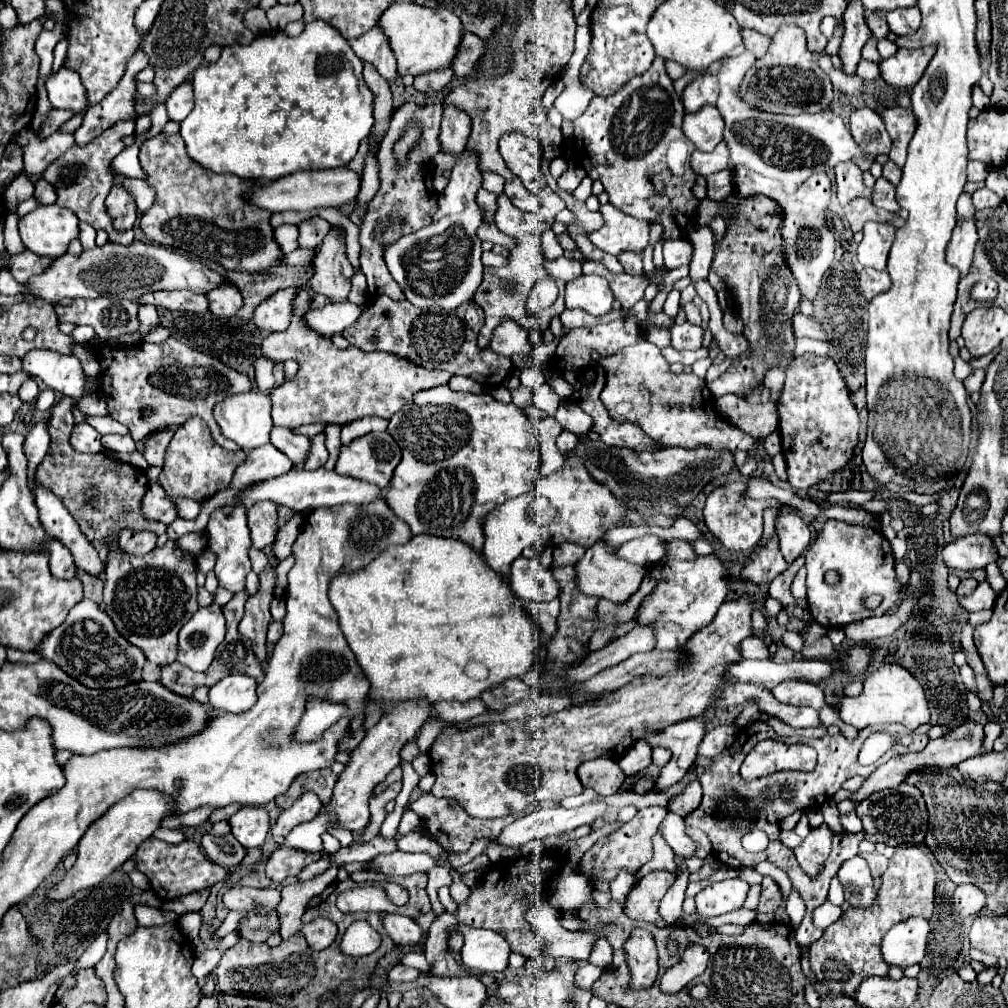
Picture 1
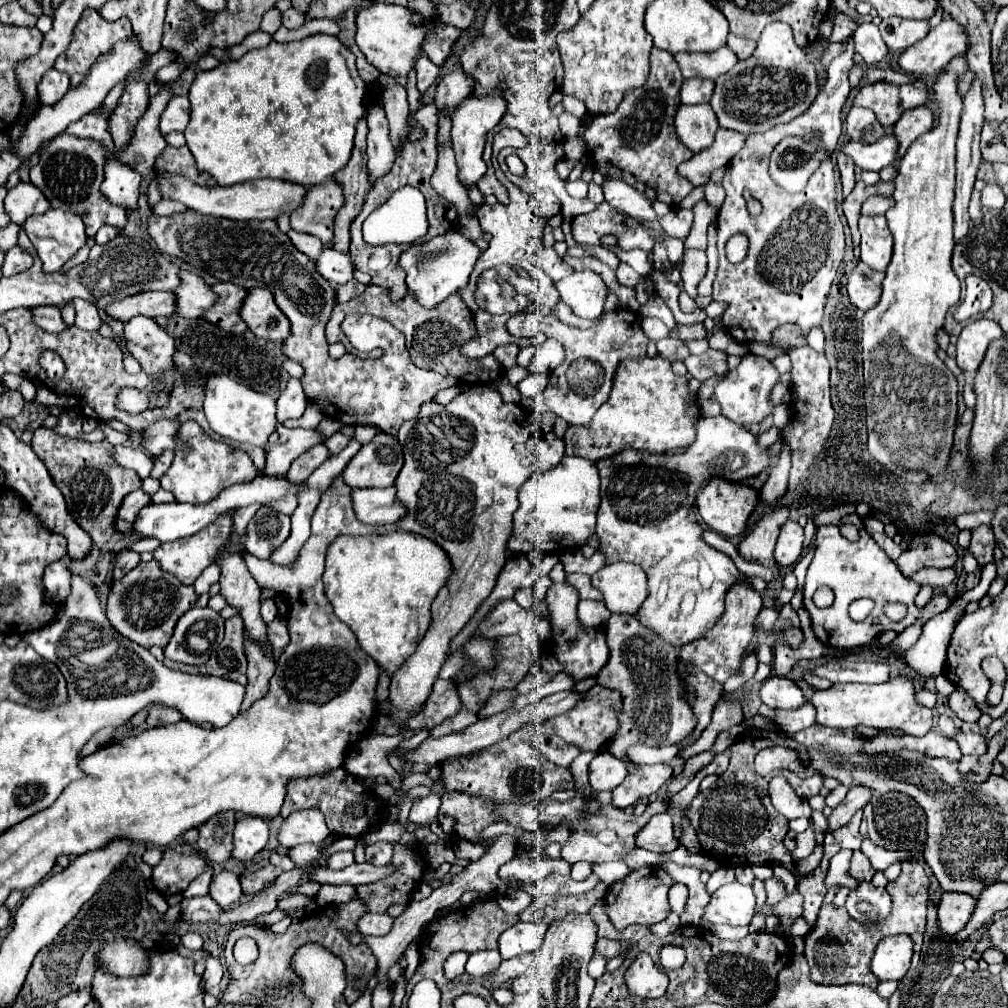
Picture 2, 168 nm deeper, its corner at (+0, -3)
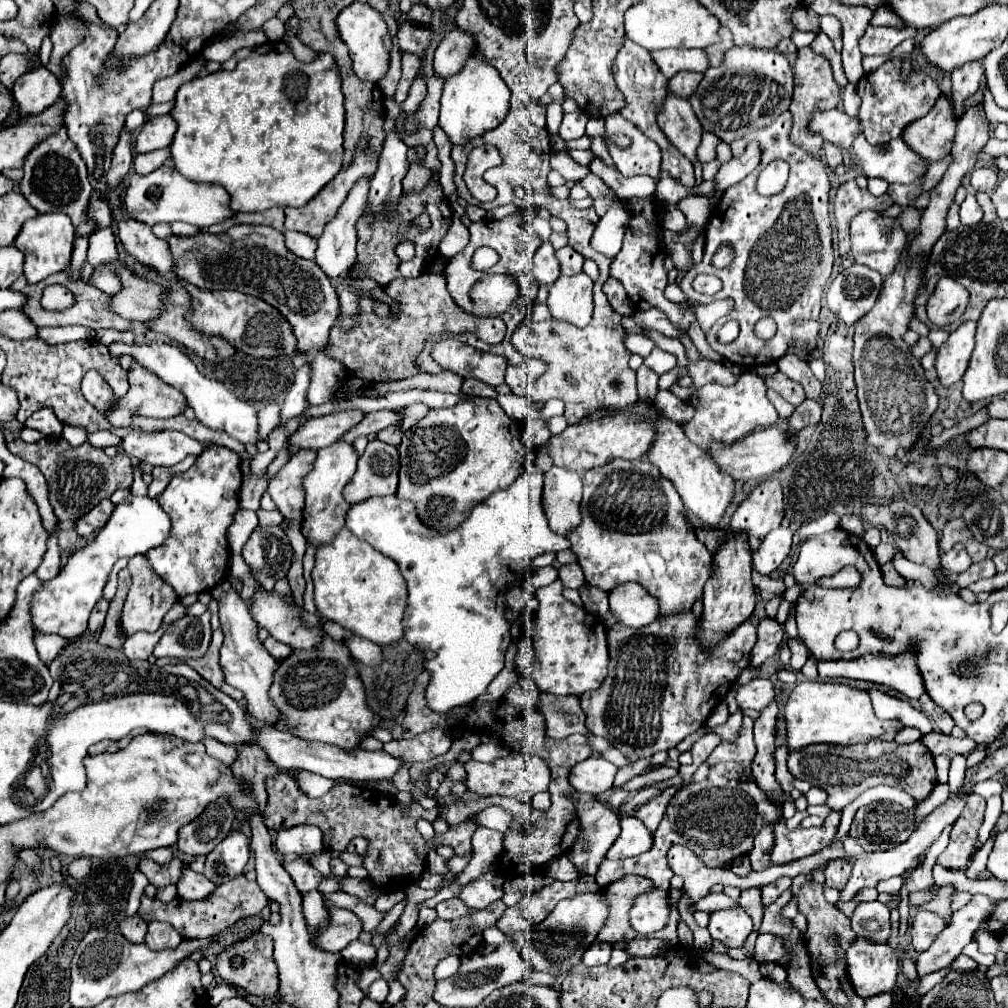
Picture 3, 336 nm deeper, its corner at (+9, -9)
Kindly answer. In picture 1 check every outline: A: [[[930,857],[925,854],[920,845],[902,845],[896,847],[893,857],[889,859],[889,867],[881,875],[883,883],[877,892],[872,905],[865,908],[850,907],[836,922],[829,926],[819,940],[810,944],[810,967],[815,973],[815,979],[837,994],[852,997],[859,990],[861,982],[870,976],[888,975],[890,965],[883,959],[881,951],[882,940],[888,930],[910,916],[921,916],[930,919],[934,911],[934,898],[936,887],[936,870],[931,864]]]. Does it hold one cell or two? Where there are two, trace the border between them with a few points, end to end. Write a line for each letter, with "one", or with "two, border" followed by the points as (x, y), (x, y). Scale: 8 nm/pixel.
A: one

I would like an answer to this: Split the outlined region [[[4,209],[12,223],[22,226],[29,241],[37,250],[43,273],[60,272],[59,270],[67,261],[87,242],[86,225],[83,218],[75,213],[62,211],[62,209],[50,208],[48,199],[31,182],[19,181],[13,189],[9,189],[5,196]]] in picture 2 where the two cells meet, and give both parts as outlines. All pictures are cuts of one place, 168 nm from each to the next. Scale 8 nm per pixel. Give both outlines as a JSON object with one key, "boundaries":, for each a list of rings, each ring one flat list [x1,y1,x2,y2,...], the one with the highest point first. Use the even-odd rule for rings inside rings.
{"boundaries":[[[19,181,13,189,7,191,4,209,12,223,22,226,30,215,45,213,50,209,50,204,40,189,35,188,31,182]],[[50,208,45,213,30,215,22,225,29,241,37,250,37,255,42,263,43,273,56,273,69,261,75,253,87,242,86,225,83,218,62,211,62,209]]]}

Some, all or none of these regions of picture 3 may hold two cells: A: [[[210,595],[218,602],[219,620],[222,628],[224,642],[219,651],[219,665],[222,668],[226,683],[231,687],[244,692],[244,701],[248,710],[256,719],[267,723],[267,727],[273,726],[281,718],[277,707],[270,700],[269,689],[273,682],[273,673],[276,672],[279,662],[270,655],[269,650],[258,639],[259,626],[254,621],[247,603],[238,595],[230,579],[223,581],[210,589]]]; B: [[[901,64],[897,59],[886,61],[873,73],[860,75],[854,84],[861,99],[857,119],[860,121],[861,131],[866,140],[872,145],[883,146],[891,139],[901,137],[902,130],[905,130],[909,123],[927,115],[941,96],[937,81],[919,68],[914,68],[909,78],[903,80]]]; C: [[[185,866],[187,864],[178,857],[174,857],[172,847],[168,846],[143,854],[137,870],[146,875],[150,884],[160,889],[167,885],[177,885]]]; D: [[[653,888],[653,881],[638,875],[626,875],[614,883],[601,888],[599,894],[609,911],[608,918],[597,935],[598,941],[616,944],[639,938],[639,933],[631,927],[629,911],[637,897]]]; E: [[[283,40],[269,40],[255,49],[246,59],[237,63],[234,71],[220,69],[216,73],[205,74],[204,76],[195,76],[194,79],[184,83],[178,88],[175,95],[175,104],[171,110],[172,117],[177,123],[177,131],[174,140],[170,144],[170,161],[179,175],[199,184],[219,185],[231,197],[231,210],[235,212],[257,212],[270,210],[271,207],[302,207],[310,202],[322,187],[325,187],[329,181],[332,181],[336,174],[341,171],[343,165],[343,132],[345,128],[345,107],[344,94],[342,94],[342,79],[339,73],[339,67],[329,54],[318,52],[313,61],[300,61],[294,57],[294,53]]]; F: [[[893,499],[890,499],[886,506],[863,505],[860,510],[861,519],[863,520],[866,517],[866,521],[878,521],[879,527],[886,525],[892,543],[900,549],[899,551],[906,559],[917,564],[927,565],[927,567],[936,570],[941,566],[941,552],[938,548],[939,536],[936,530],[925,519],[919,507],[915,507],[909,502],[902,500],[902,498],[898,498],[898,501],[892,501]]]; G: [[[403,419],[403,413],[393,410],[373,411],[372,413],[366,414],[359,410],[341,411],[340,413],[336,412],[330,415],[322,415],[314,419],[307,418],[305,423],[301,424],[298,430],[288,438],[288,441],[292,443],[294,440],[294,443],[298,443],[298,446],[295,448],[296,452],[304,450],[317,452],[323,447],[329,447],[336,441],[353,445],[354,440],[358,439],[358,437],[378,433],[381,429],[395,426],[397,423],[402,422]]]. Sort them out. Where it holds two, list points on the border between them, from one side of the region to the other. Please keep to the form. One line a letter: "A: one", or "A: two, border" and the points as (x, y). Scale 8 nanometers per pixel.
A: one
B: one
C: two, border (142, 857), (149, 857), (162, 863), (174, 857)
D: one
E: one
F: one
G: two, border (365, 414), (352, 427), (339, 440)

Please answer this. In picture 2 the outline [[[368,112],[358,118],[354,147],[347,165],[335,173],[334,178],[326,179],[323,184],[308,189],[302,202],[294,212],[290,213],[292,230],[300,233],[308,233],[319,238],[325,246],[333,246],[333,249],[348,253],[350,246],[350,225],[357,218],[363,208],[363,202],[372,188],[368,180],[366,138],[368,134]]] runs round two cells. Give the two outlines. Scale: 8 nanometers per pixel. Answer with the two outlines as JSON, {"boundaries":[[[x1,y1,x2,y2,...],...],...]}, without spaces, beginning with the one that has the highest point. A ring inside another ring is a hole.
{"boundaries":[[[368,112,358,118,354,147,347,165,335,173,334,180,344,189,344,205,334,221,333,249,348,253,350,246,350,225,363,208,363,202,372,188,368,180,366,138,368,134]],[[334,178,308,189,302,202,290,213,292,230,308,233,330,246,334,237,334,221,344,205,344,189]]]}

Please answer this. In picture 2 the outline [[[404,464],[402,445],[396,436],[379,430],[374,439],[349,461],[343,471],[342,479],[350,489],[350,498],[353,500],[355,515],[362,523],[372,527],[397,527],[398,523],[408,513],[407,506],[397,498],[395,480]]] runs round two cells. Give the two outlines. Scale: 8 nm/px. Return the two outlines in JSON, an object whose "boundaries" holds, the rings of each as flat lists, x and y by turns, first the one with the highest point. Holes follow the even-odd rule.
{"boundaries":[[[379,430,374,439,349,461,342,479,350,489,394,486,404,464,402,445,396,436]],[[394,486,351,489,350,498,357,519,372,527,397,527,408,508,396,493]]]}

